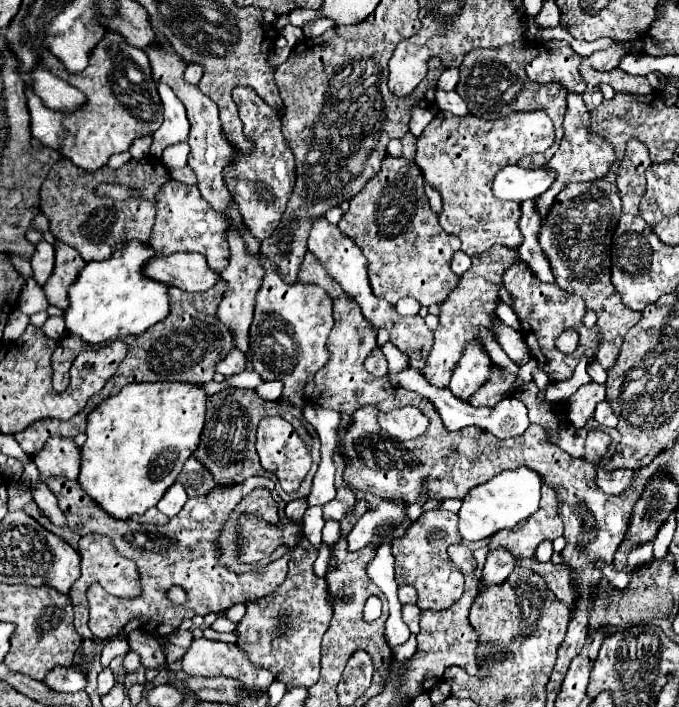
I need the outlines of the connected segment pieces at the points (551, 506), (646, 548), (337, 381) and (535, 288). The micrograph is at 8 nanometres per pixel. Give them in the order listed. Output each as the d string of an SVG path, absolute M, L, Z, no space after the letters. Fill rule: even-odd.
M549 486L541 488L539 510L515 528L505 528L489 538L489 550L505 548L515 558L531 558L535 548L545 540L555 540L563 534L563 522L557 514L557 496Z
M651 542L649 544L643 544L639 548L633 548L631 554L629 554L629 560L627 560L627 574L631 574L633 570L637 570L639 566L649 566L649 562L653 562L653 550L651 550Z
M311 252L305 254L305 260L301 262L299 268L299 280L301 282L313 282L317 286L321 286L331 298L333 298L333 318L335 318L335 326L331 328L329 340L327 340L327 350L329 350L329 362L315 374L315 390L311 394L311 400L315 404L319 404L321 408L327 410L337 410L341 414L341 424L339 424L339 448L343 448L343 438L349 430L347 424L351 424L351 418L355 414L357 408L363 406L371 406L381 402L383 398L387 398L391 394L391 384L385 378L375 378L371 376L365 366L363 360L365 356L369 356L369 350L365 348L375 348L375 328L371 328L371 324L367 324L367 320L363 320L359 306L355 304L355 300L347 298L345 292L341 290L341 286L323 270L323 266L319 264L319 260L315 260L315 256Z
M523 260L513 262L505 270L505 274L503 274L503 286L509 292L509 296L513 300L513 310L519 316L519 322L523 326L521 334L523 334L523 338L525 338L531 354L537 358L539 368L545 374L549 374L549 380L557 380L559 382L559 380L571 378L573 376L573 368L577 366L577 362L579 362L579 358L583 354L587 354L591 362L595 360L595 344L599 342L599 338L597 338L595 328L587 330L585 324L583 324L587 308L585 308L585 302L583 302L581 296L565 292L557 284L545 284L545 282L537 280L533 276L531 268ZM567 330L575 330L579 334L577 350L571 352L571 354L559 352L557 346L555 346L555 340L563 332L567 332Z

